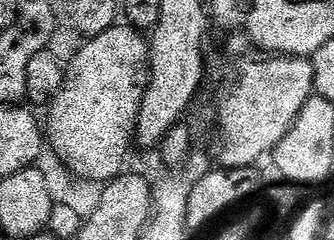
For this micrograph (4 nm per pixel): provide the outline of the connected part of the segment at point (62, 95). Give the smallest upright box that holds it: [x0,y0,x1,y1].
[46,25,149,184]

